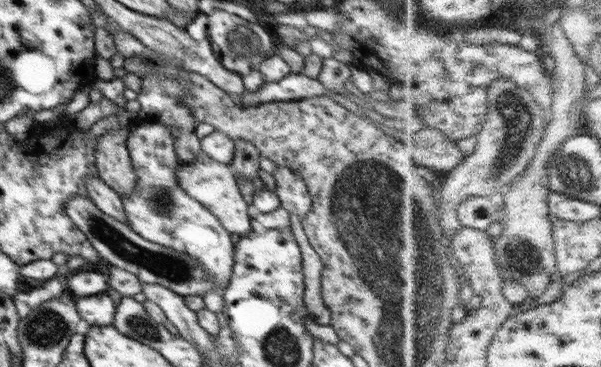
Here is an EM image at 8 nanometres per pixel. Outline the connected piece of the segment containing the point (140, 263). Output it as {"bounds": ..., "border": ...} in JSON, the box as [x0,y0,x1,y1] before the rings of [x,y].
{"bounds":[65,196,217,297],"border":[[[85,196],[69,198],[65,204],[65,213],[73,219],[75,227],[79,231],[83,231],[86,240],[91,242],[91,246],[102,259],[115,265],[118,269],[135,275],[139,282],[163,285],[166,289],[171,289],[182,296],[199,295],[204,297],[205,293],[217,292],[216,281],[208,275],[203,265],[195,257],[142,239],[127,223],[103,213],[91,198]]]}

